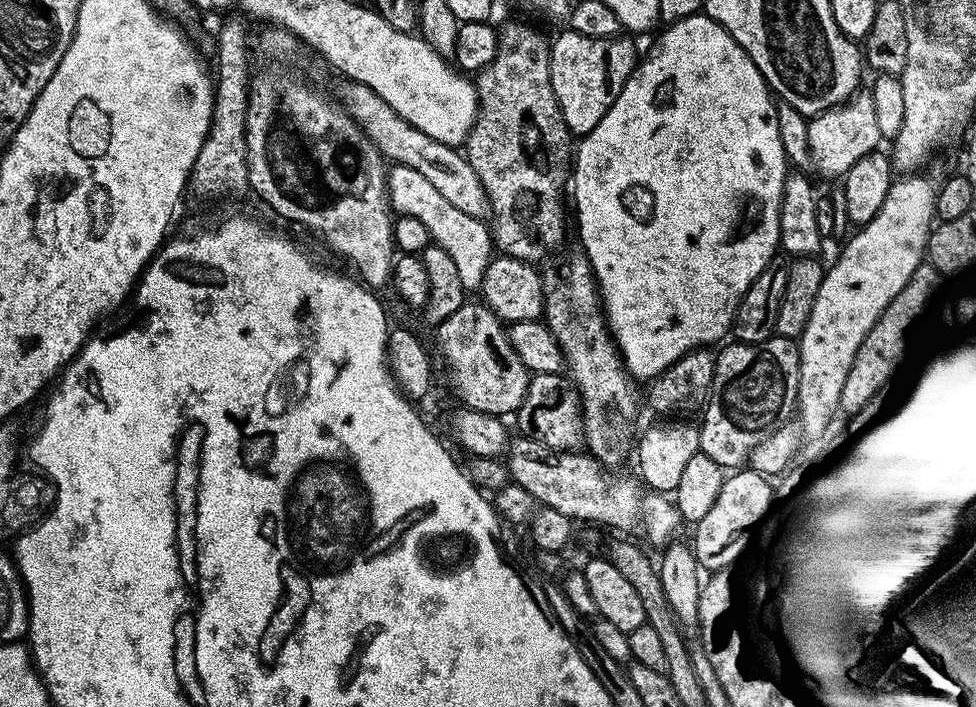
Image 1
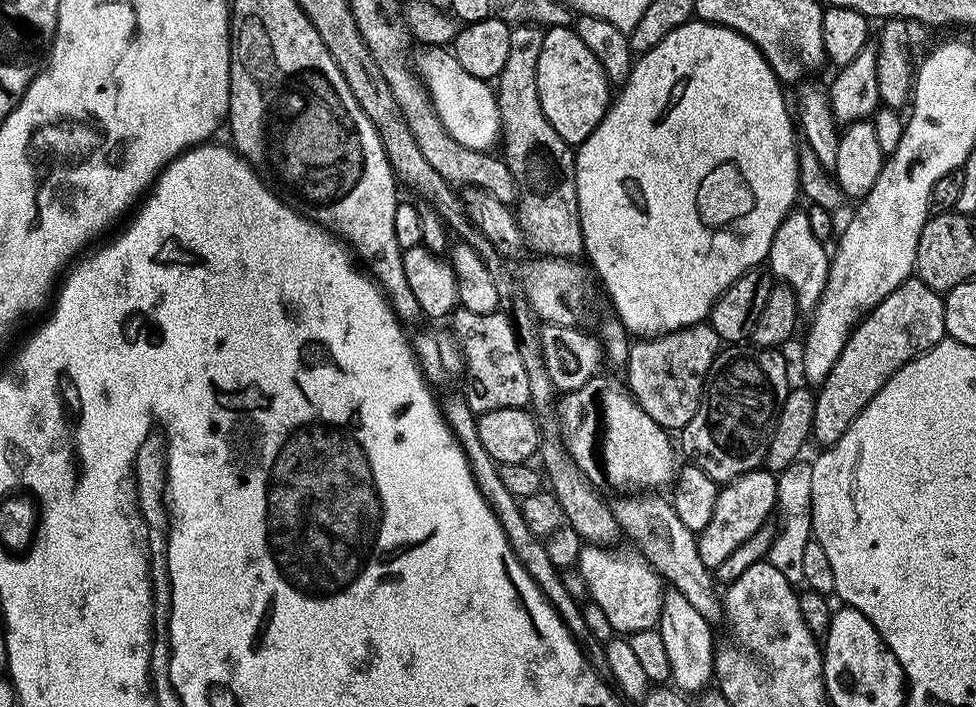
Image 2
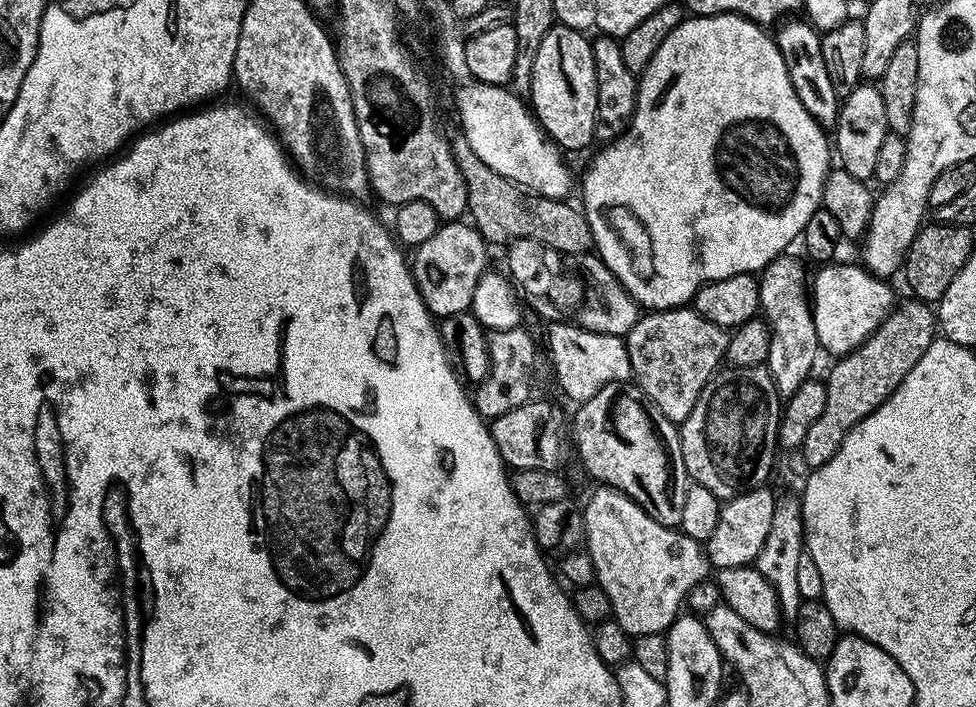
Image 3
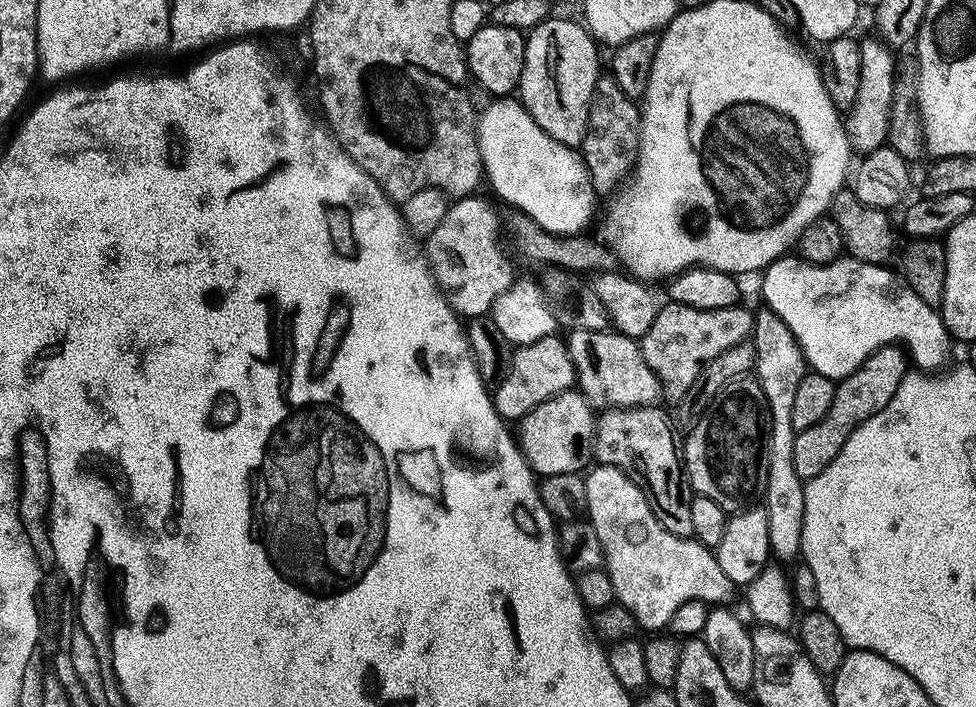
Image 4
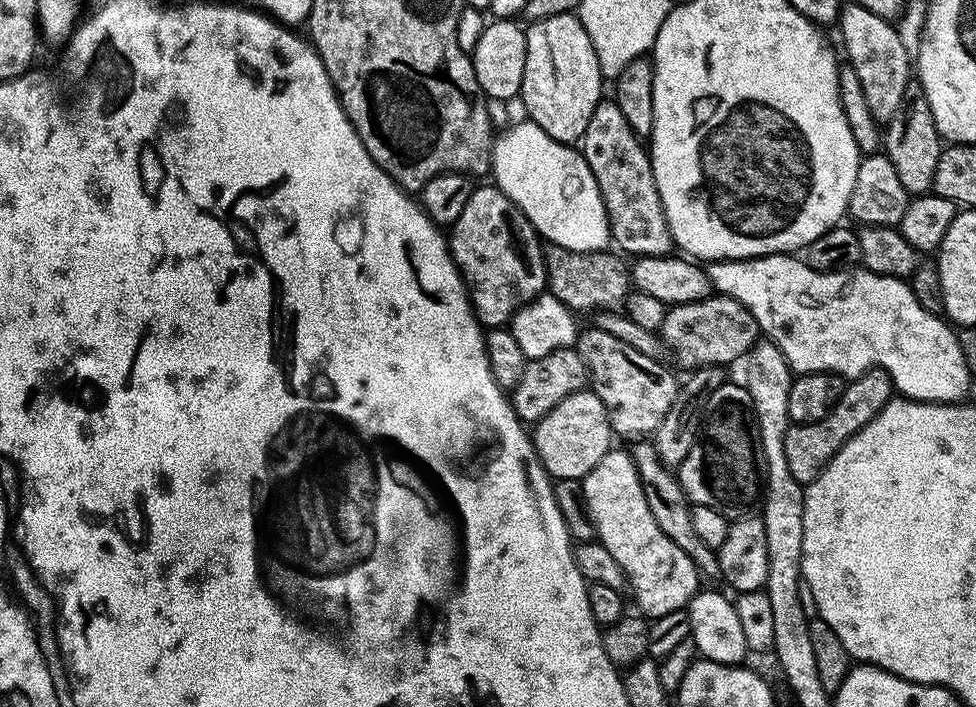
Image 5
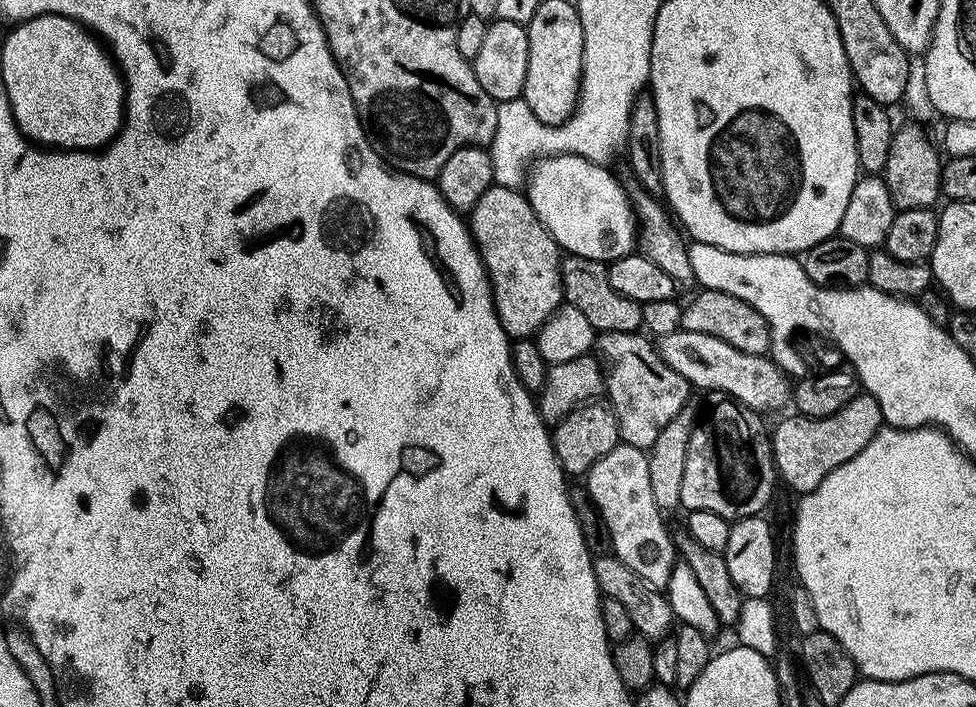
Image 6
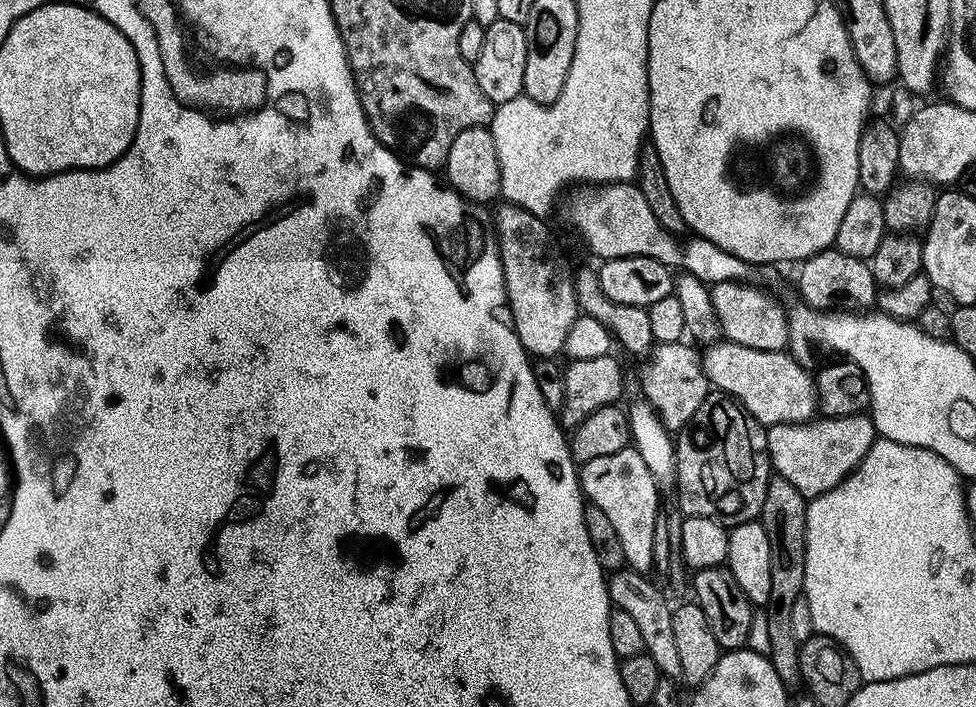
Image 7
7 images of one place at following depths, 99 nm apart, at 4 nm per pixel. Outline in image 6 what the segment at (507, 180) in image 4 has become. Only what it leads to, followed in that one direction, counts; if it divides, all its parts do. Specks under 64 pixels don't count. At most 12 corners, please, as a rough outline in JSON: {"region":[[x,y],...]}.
{"region":[[545,156],[530,206],[565,253],[637,247],[629,193],[581,156]]}

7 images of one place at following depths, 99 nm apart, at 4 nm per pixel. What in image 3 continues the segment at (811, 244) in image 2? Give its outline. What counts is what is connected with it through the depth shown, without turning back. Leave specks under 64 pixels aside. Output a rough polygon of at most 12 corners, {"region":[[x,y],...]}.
{"region":[[781,254],[759,273],[766,367],[786,398],[821,351],[804,268]]}

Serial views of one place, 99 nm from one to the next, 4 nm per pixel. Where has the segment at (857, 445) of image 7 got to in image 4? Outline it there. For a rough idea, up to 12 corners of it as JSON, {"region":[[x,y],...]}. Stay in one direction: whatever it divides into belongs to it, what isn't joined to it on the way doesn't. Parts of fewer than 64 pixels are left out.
{"region":[[903,347],[878,348],[837,383],[826,418],[794,438],[807,482],[894,398]]}

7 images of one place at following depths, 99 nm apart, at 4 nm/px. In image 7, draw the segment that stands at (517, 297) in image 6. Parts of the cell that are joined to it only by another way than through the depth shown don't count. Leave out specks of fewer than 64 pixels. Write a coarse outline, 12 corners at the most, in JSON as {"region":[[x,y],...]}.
{"region":[[539,216],[494,220],[511,326],[556,358],[581,311],[573,269]]}

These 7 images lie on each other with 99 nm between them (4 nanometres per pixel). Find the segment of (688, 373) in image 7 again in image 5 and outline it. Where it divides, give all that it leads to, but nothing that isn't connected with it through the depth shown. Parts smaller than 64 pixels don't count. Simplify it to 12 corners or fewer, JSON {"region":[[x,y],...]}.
{"region":[[595,326],[574,347],[613,433],[651,437],[678,379]]}

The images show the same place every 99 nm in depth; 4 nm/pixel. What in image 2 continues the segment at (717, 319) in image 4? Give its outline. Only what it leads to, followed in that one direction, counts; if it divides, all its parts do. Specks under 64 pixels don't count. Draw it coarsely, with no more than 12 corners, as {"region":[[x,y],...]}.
{"region":[[711,323],[628,345],[626,387],[669,433],[698,414]]}

